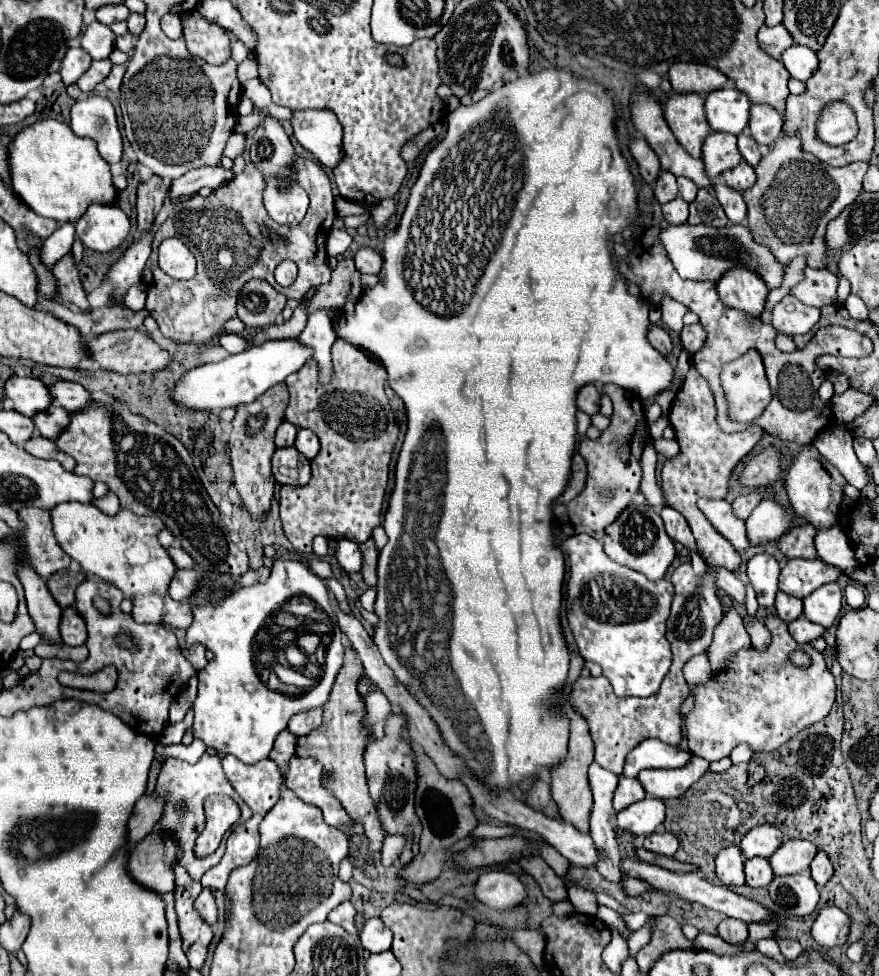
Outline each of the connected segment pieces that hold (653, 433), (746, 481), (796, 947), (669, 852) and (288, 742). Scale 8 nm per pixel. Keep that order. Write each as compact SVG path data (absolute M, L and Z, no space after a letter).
M662 415L654 422L648 423L649 435L651 438L661 438L664 429L670 425L668 416Z
M766 448L758 456L754 456L744 470L740 472L740 482L744 486L768 486L774 484L782 476L780 470L780 452L778 448Z
M772 936L772 938L778 942L780 952L782 952L788 960L796 960L796 958L804 952L804 948L802 948L796 940L790 940L790 938L780 938L780 936Z
M658 830L642 840L642 846L650 852L662 854L662 856L674 856L678 850L678 838L666 830Z
M282 730L276 736L274 748L270 752L270 760L274 760L280 768L280 772L288 772L290 758L296 756L296 736L290 730Z

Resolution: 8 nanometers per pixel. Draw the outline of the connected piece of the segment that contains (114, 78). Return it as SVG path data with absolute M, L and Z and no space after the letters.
M112 66L110 74L108 74L106 80L104 80L106 88L110 88L110 90L116 92L116 90L120 88L120 84L122 84L122 76L124 76L124 72L126 72L126 66Z

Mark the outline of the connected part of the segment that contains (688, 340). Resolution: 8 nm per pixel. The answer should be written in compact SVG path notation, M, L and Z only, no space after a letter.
M684 326L680 332L680 342L682 342L682 348L692 358L706 342L706 330L702 326Z

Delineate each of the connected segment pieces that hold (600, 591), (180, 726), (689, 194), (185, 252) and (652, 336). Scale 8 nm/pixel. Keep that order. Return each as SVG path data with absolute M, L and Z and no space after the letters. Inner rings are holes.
M576 534L572 538L568 538L566 542L560 544L562 552L568 554L568 602L570 602L570 610L568 610L568 622L576 640L576 646L582 654L584 660L596 662L602 666L604 676L612 682L614 692L618 692L618 696L650 696L654 694L660 684L662 678L666 676L668 668L670 668L670 660L672 660L672 652L670 652L670 644L666 640L666 620L670 614L670 604L674 598L674 586L668 578L662 580L646 580L646 576L638 574L632 568L620 566L614 560L610 560L602 548L602 542L594 540L588 534ZM592 576L604 576L604 586L590 586L590 578Z
M192 708L186 712L184 720L178 722L178 724L170 724L160 736L158 736L158 742L162 744L180 744L182 736L186 734L186 730L192 726Z
M678 178L678 188L680 188L680 196L682 196L686 202L692 202L692 200L696 198L698 186L696 186L690 178Z
M166 238L160 244L158 260L160 260L160 268L176 280L188 280L196 272L194 254L180 238Z
M650 326L648 340L650 340L650 344L652 344L652 346L662 354L662 356L672 354L672 338L670 338L668 330L658 328L658 326Z

